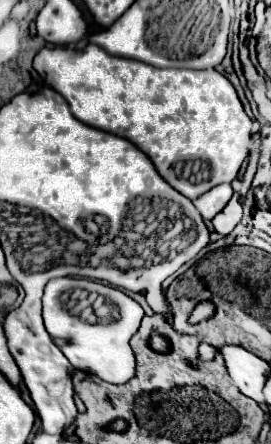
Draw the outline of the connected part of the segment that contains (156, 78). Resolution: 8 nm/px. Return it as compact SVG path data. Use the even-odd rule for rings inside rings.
M92 43L86 45L82 51L72 51L64 47L56 47L56 49L44 47L34 57L34 69L40 73L44 83L48 83L54 91L58 91L68 101L70 111L78 121L130 139L152 159L158 173L188 199L196 199L198 195L204 195L206 191L210 191L220 183L232 183L250 155L248 145L252 135L252 119L246 115L244 105L238 99L238 93L232 87L232 83L216 69L204 69L204 71L158 69L142 61L110 55L100 45L92 45ZM184 159L208 161L212 169L210 179L200 185L192 185L186 179L178 179L172 165Z

